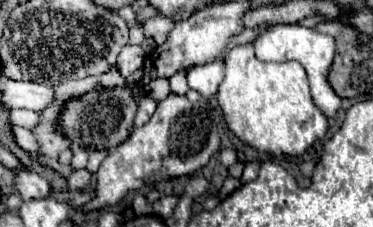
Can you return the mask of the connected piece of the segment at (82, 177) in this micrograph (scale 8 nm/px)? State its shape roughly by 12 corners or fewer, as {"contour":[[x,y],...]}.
{"contour":[[74,170],[68,176],[70,190],[90,186],[88,170]]}

